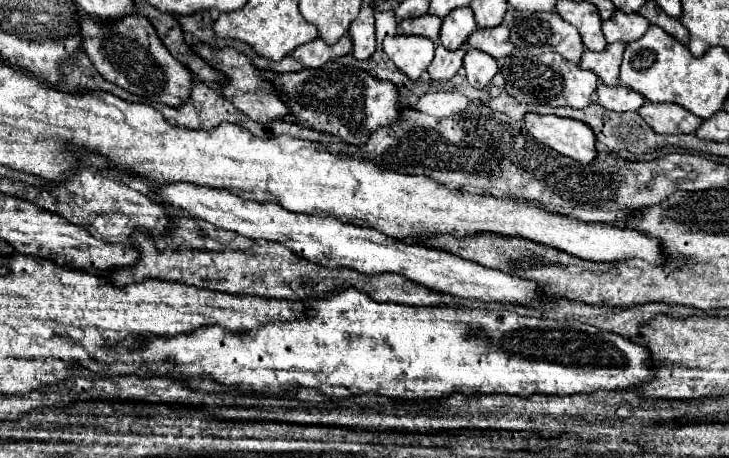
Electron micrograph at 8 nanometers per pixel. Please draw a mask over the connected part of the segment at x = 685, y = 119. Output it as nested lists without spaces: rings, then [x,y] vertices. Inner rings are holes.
[[[645,103],[639,109],[639,115],[653,131],[663,135],[693,133],[701,125],[701,119],[697,115],[677,103]]]

